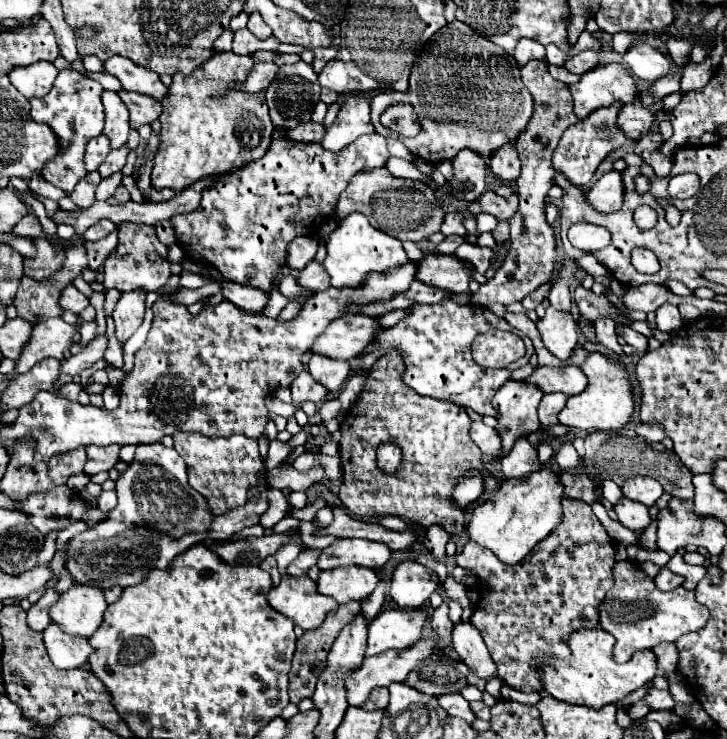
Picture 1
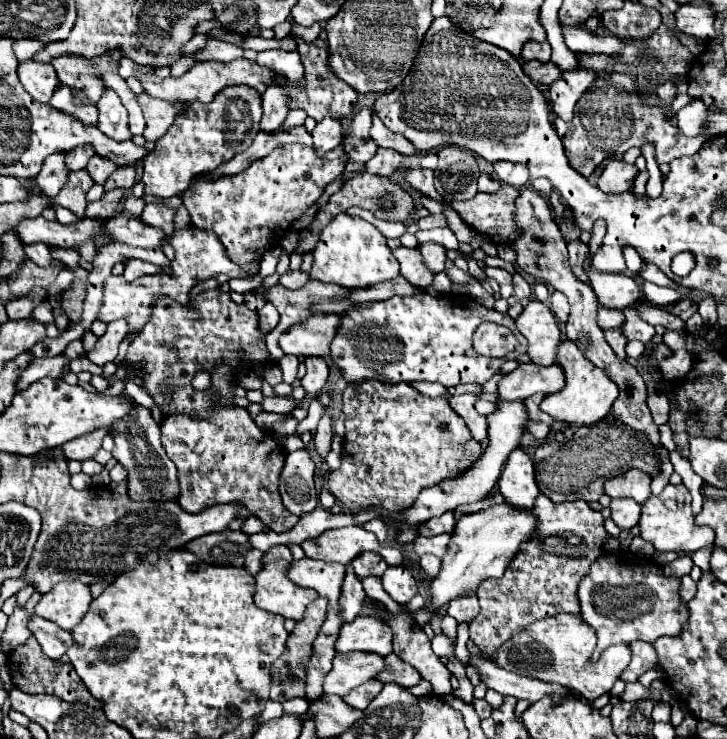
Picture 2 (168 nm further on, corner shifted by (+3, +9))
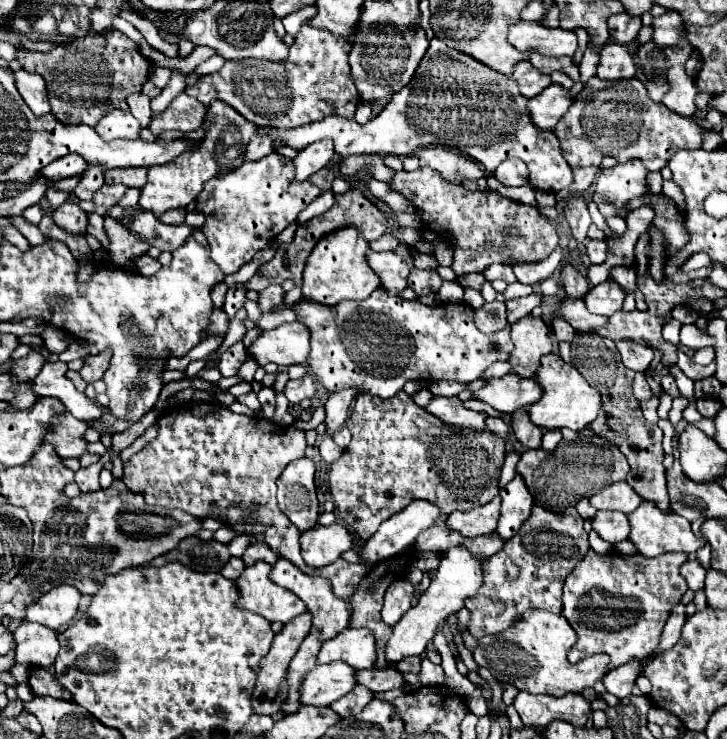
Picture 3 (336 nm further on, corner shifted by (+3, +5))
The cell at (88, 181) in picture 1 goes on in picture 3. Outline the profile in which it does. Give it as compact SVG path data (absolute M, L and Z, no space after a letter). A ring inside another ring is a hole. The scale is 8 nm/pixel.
M66 201L62 207L58 207L52 213L52 219L54 219L54 223L58 227L62 227L64 231L68 231L72 235L84 233L86 231L86 225L88 225L86 213L76 203L70 203L70 201Z

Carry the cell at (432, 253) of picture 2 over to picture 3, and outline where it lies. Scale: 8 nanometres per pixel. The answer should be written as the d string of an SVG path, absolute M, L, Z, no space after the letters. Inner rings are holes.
M412 269L406 283L416 295L428 295L428 293L436 293L440 289L442 279L440 279L440 275L436 271Z

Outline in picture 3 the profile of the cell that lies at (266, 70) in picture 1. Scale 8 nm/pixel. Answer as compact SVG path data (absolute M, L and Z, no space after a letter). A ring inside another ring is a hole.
M308 21L302 23L298 41L294 45L286 57L286 63L276 65L282 67L278 71L274 71L274 63L268 59L226 61L220 71L202 77L196 85L186 89L186 93L200 101L208 97L220 99L258 127L290 129L320 121L328 115L352 119L360 103L360 95L350 77L348 65L348 53L352 45L346 39L334 37L326 29L314 29Z

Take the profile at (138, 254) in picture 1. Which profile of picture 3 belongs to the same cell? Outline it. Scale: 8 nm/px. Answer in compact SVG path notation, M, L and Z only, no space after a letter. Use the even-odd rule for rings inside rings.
M172 209L172 211L166 211L160 221L162 223L170 223L170 225L182 225L184 223L184 215L186 215L186 209Z

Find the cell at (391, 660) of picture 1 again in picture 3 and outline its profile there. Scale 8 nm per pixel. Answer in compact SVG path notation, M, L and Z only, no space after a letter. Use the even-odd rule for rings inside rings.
M344 661L316 665L300 683L300 703L328 707L356 685L354 673L356 669L350 669Z

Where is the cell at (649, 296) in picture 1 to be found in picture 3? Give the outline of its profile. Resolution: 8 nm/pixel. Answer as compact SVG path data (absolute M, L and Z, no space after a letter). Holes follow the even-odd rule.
M604 281L604 283L600 283L600 285L590 287L590 291L588 291L586 297L584 297L584 303L586 303L586 309L588 309L590 313L610 317L612 313L616 313L618 309L622 309L624 297L626 297L626 295L624 295L622 289L618 287L618 283L614 283L614 281Z

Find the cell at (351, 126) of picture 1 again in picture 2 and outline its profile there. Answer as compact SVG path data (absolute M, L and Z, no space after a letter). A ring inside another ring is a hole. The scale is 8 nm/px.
M326 117L316 125L316 129L312 131L312 137L314 137L314 149L318 157L322 157L326 151L336 149L342 143L342 129L344 127L340 119L334 119L334 117Z

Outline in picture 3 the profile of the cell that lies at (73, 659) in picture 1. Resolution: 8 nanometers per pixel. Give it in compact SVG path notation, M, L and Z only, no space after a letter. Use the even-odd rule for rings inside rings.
M22 621L20 627L14 631L14 639L18 639L15 664L50 667L60 649L56 631L32 621Z

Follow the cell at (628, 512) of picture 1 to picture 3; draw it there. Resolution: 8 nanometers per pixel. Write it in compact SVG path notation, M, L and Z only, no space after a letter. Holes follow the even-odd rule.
M598 511L592 519L592 529L608 543L620 543L628 539L630 525L626 521L626 515L614 513L614 511Z

